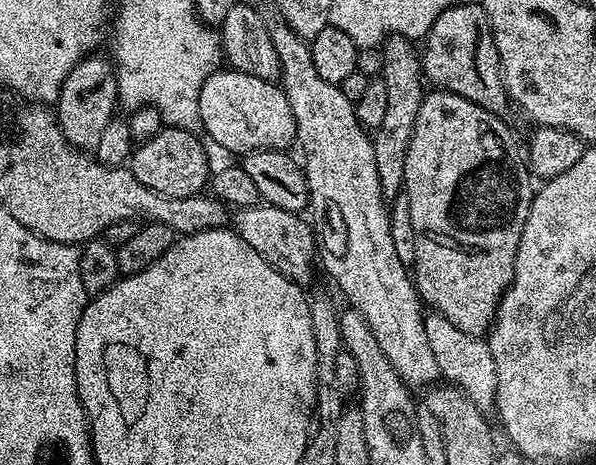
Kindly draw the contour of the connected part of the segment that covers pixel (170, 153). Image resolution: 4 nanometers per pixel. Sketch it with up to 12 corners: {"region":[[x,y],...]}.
{"region":[[161,127],[133,151],[142,186],[170,198],[201,195],[205,141]]}

